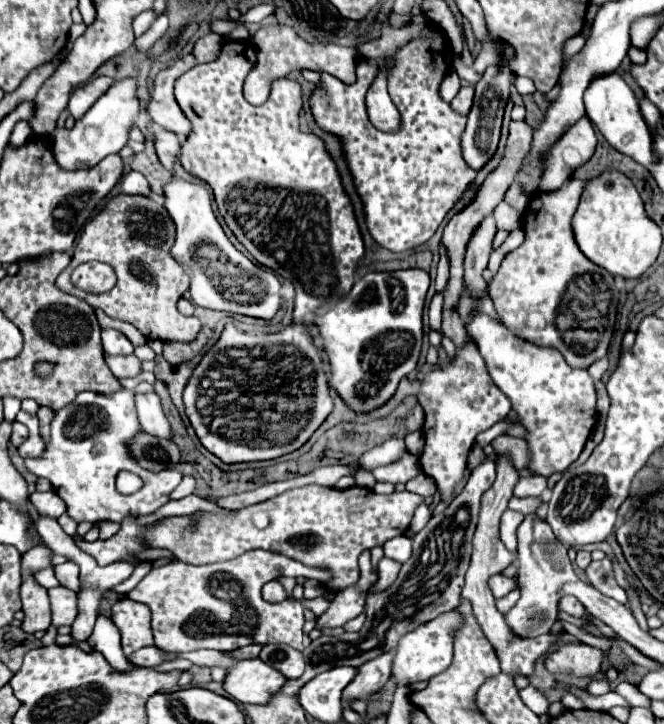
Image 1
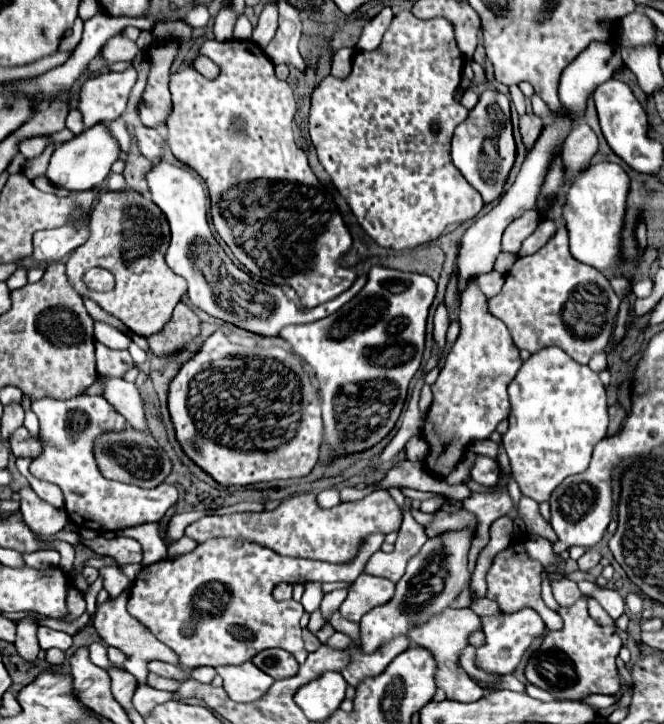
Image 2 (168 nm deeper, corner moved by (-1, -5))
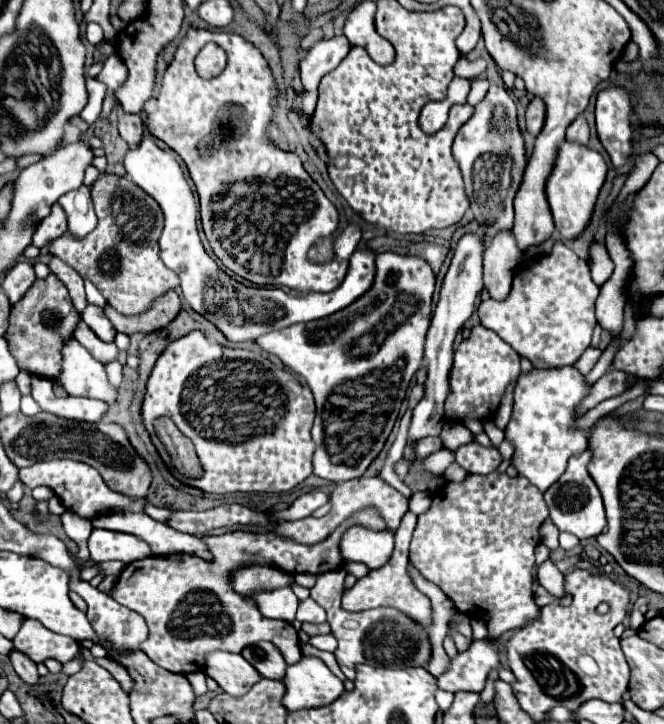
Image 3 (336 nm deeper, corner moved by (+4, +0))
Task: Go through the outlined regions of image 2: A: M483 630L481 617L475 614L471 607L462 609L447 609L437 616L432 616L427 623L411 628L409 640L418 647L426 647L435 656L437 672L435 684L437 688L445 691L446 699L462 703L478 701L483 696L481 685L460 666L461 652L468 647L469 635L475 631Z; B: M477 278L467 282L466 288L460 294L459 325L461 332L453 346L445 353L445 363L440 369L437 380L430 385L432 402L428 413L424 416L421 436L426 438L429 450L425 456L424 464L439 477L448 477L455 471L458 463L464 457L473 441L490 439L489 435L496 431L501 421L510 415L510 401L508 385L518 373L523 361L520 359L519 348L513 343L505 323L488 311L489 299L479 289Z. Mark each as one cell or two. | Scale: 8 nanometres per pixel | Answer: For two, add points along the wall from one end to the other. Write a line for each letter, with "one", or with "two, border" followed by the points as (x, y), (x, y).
A: one
B: one

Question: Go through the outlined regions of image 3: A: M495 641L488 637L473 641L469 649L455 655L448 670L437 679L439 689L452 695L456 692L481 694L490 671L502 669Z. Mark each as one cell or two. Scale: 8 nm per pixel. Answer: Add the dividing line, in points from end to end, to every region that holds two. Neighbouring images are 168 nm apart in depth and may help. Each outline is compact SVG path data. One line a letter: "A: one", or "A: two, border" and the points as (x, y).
A: one

